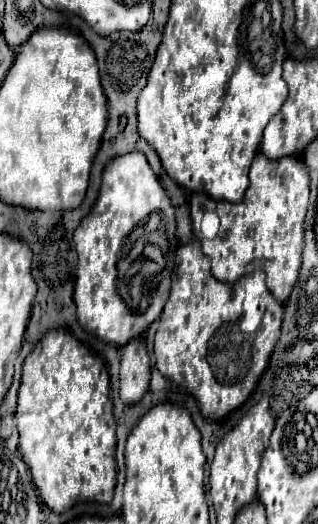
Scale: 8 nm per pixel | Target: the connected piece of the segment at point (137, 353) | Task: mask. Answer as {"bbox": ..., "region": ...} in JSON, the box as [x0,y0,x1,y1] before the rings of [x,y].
{"bbox":[120,337,150,405],"region":[[[134,337],[124,347],[120,347],[120,399],[126,405],[138,403],[146,393],[148,383],[150,383],[150,359],[146,353],[146,345],[142,337]]]}

